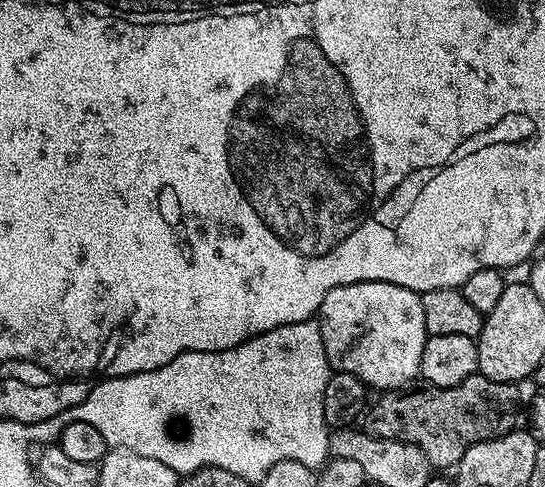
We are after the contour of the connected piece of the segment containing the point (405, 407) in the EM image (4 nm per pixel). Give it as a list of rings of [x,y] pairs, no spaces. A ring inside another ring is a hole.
[[[476,373],[452,388],[429,384],[421,388],[423,390],[385,391],[379,397],[382,399],[375,406],[373,403],[364,415],[366,433],[374,438],[391,438],[419,446],[431,467],[454,468],[472,444],[504,436],[519,425],[519,387],[515,383],[488,380],[483,374]]]

